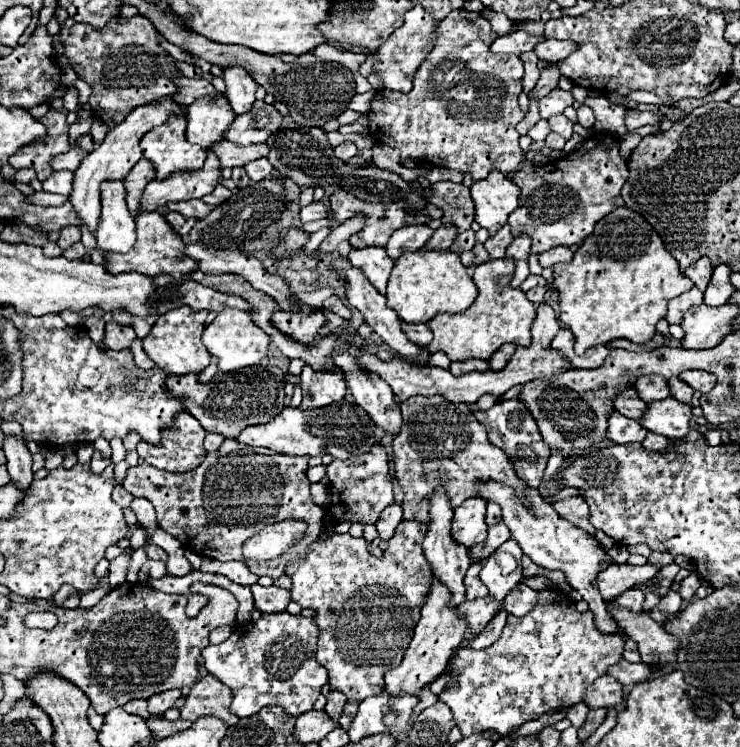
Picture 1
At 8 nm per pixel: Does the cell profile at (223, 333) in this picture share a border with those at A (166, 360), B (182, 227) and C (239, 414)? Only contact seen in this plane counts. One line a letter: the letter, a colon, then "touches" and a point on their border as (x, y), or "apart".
A: touches (203, 343)
B: apart
C: touches (241, 368)

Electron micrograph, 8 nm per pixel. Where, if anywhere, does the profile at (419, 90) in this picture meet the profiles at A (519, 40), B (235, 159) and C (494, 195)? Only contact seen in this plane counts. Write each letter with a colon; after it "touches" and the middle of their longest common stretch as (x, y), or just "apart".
A: touches (500, 53)
B: apart
C: touches (489, 173)

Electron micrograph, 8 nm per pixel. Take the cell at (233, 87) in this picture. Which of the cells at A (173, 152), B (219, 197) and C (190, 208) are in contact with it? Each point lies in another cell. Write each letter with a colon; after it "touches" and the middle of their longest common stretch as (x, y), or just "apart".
A: apart
B: apart
C: apart

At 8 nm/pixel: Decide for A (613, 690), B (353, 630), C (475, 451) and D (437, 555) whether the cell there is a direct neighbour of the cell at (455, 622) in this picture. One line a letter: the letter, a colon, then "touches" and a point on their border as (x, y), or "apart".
A: apart
B: touches (411, 637)
C: apart
D: touches (449, 592)

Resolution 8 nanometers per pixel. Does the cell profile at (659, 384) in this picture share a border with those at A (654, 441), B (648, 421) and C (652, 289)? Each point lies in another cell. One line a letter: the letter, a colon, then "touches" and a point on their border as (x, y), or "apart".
A: apart
B: touches (658, 400)
C: apart

